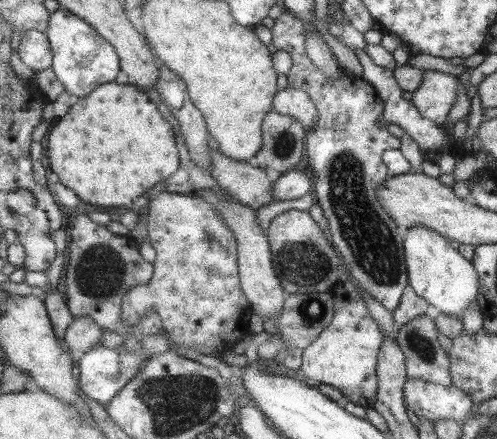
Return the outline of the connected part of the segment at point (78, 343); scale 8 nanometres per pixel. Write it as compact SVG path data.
M89 316L74 319L65 335L70 352L78 361L86 352L99 346L101 338L103 338L102 327Z

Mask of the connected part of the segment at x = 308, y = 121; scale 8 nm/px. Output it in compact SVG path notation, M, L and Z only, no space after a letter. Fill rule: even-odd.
M288 86L274 95L273 111L295 119L303 127L315 125L319 117L307 94Z

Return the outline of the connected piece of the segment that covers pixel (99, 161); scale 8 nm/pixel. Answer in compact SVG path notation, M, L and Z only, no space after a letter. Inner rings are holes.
M115 82L105 83L98 86L89 96L81 98L79 104L73 106L73 102L79 102L79 99L73 100L71 103L71 112L53 127L53 132L50 132L51 136L48 136L51 140L51 166L53 170L61 176L61 182L69 188L73 188L77 192L77 196L89 204L97 204L97 206L127 206L131 208L131 200L139 198L145 190L149 190L153 184L157 184L159 180L171 176L173 172L177 170L177 164L179 164L179 156L177 156L177 150L175 150L175 140L173 140L173 132L171 132L171 126L161 118L161 112L157 110L155 104L149 102L149 98L145 96L143 90L133 87L132 85L122 85Z

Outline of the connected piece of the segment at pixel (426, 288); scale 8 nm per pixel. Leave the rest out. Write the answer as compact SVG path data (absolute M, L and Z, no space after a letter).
M414 226L403 231L405 246L405 265L406 275L409 279L408 285L414 290L421 299L425 300L427 304L431 304L439 310L441 314L447 314L447 317L455 317L459 320L462 318L463 311L471 306L477 298L477 288L480 288L480 280L478 274L474 269L471 261L465 260L457 249L453 250L449 244L448 239L434 230L426 226Z

